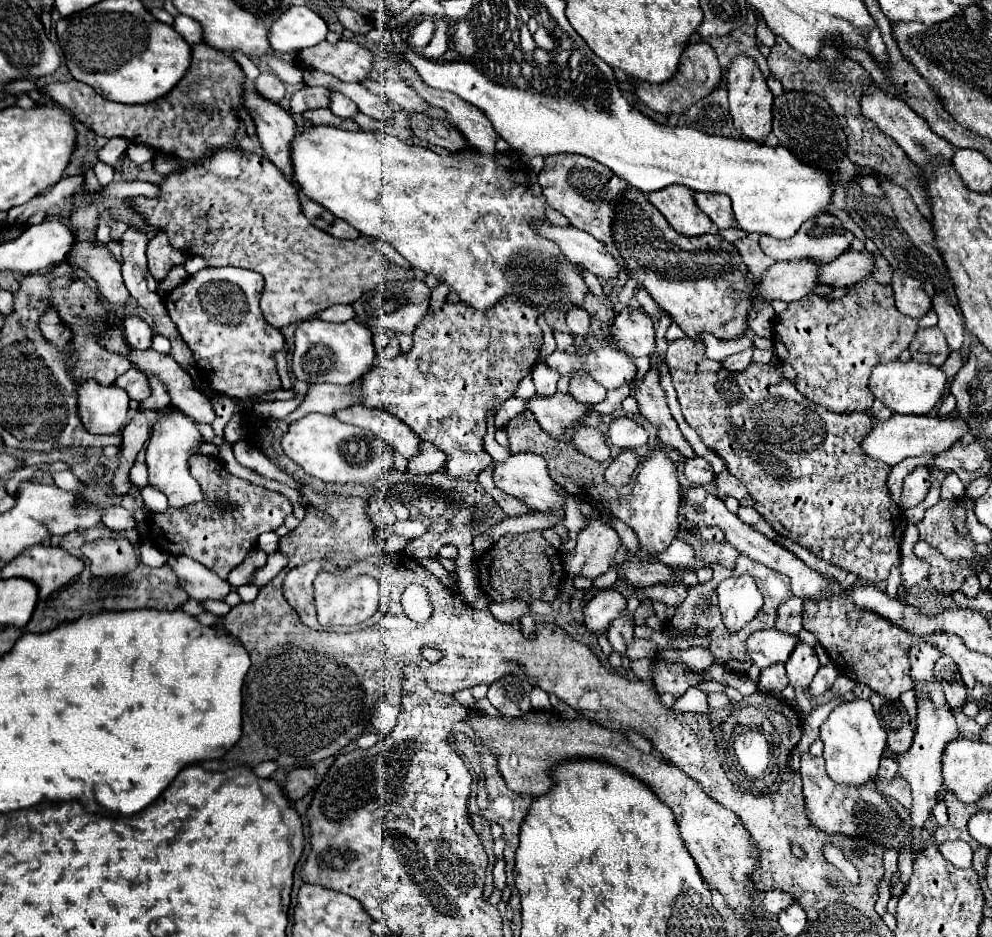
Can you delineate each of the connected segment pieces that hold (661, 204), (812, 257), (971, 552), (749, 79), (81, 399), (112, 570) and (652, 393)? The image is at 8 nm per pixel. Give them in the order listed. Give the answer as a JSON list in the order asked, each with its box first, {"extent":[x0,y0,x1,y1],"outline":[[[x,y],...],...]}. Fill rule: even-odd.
[{"extent":[647,185,711,235],"outline":[[[671,185],[661,191],[649,193],[647,199],[665,215],[669,225],[683,235],[703,235],[709,233],[711,219],[695,205],[693,189],[683,185]]]},{"extent":[759,213,855,263],"outline":[[[821,213],[819,217],[811,217],[811,221],[803,223],[799,231],[789,239],[775,239],[769,235],[761,235],[759,243],[765,255],[773,257],[775,261],[813,261],[813,263],[831,263],[835,257],[843,255],[851,247],[851,241],[855,235],[843,227],[841,219],[837,219],[831,213]]]},{"extent":[917,497,975,561],"outline":[[[967,497],[949,499],[949,501],[941,499],[935,507],[927,509],[923,521],[917,525],[921,539],[927,541],[929,545],[937,547],[951,561],[973,559],[975,557],[975,543],[971,541],[971,535],[969,535],[969,531],[965,527],[965,501],[967,501]]]},{"extent":[727,55,773,143],"outline":[[[739,55],[731,61],[729,73],[727,73],[727,89],[729,89],[729,109],[733,115],[733,125],[743,133],[745,139],[763,143],[765,137],[771,133],[773,93],[769,91],[757,63],[751,57]]]},{"extent":[75,379,129,435],"outline":[[[91,379],[75,381],[75,385],[77,407],[85,429],[93,435],[121,435],[129,411],[129,395],[125,389],[99,385]]]},{"extent":[83,537,137,575],"outline":[[[125,537],[95,539],[85,543],[83,555],[91,561],[93,575],[117,575],[137,567],[133,545]]]},{"extent":[633,363,695,457],"outline":[[[651,363],[651,369],[647,371],[645,379],[639,383],[639,389],[633,395],[639,401],[643,417],[649,419],[659,429],[659,439],[665,445],[675,447],[683,457],[693,457],[695,455],[693,449],[683,439],[675,419],[671,417],[665,391],[661,389],[661,383],[659,383],[659,369],[655,363]]]}]

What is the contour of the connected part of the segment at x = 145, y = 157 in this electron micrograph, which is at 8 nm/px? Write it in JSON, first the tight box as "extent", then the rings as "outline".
{"extent":[127,143,153,165],"outline":[[[131,143],[129,149],[127,149],[127,157],[131,161],[135,161],[137,165],[143,165],[145,161],[149,161],[153,157],[153,149],[149,145],[137,145],[137,143]]]}

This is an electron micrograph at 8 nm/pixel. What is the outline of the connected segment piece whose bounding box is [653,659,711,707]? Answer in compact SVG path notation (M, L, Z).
M659 659L653 669L655 691L659 693L661 703L667 707L673 707L673 703L689 687L697 687L703 681L711 681L711 677L707 677L705 673L701 673L697 669L689 669L683 663L665 663Z

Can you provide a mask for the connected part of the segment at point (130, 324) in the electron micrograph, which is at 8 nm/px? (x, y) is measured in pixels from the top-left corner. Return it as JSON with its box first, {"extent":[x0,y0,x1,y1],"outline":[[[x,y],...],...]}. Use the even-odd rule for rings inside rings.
{"extent":[125,317,155,349],"outline":[[[125,317],[125,337],[131,347],[135,347],[135,349],[151,347],[153,335],[155,335],[155,331],[141,317]]]}

